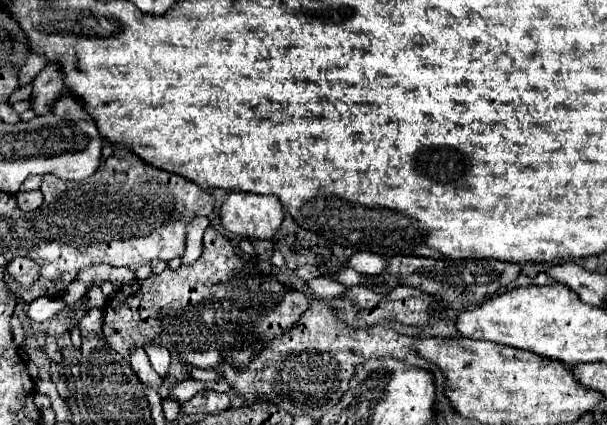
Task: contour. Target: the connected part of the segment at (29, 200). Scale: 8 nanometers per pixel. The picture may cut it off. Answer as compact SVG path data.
M28 191L28 193L16 193L16 201L18 201L18 207L22 211L34 211L40 207L42 203L42 195L40 191Z

